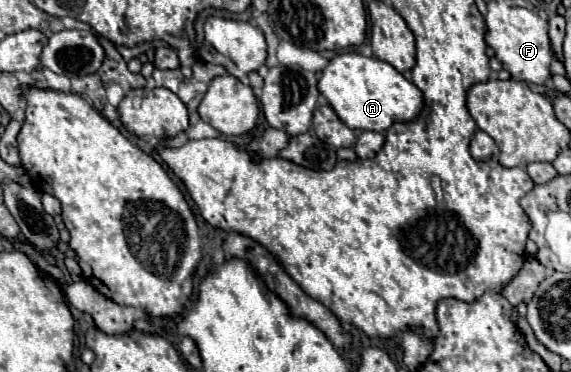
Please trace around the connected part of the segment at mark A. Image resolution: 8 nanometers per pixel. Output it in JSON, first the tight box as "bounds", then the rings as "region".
{"bounds":[318,52,424,132],"region":[[[356,52],[334,56],[322,70],[318,88],[338,118],[352,130],[384,132],[396,122],[412,122],[424,110],[424,94],[388,62]]]}

